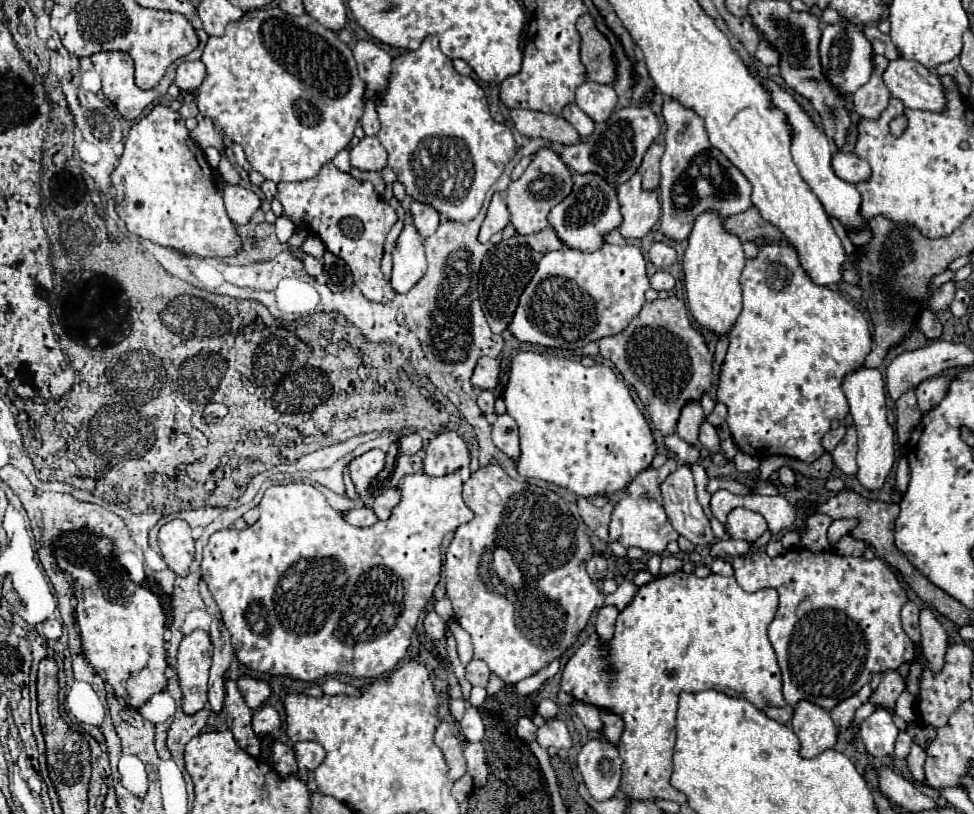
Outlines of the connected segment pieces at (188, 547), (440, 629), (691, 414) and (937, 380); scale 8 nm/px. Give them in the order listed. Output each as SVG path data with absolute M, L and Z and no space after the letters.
M172 520L164 524L158 532L158 544L168 568L178 576L186 576L188 566L194 560L194 540L190 536L188 522Z
M430 610L430 612L426 612L426 616L424 616L424 628L426 628L426 632L428 632L432 638L444 638L446 622L444 622L434 610Z
M698 400L686 402L676 424L676 434L688 444L698 444L698 428L702 420L704 420L704 412L700 408L700 402Z
M932 376L928 380L922 380L916 386L916 396L918 396L918 408L922 412L932 410L934 406L938 406L942 402L942 398L948 392L948 384L950 384L950 376Z

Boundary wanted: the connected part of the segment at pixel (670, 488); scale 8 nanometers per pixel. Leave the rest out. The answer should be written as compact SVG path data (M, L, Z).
M680 466L664 480L662 498L666 516L680 536L688 538L696 546L708 546L714 540L710 522L696 500L690 466Z

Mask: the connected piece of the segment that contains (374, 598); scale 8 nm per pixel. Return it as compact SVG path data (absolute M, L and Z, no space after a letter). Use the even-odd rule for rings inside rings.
M452 472L440 478L428 476L428 474L410 474L404 476L400 482L400 492L402 492L402 500L400 504L392 510L392 516L386 522L378 522L370 528L354 528L350 526L324 498L324 494L320 490L316 490L310 484L286 484L286 486L270 486L264 492L264 498L260 502L260 518L256 524L248 526L246 530L220 530L216 534L210 536L208 544L204 546L204 560L202 560L202 580L206 582L210 594L214 596L220 612L222 612L222 620L232 636L232 646L236 650L236 656L242 664L246 664L248 668L256 670L256 672L268 672L268 674L282 674L282 676L290 676L290 678L298 678L304 682L314 682L318 678L324 678L328 674L336 674L336 672L344 672L344 674L352 674L356 678L376 678L384 672L394 670L394 666L406 656L406 650L410 646L410 636L414 632L414 626L418 622L418 616L422 612L422 608L428 604L428 600L432 598L434 586L440 582L440 542L442 538L456 530L458 526L466 524L472 520L472 510L462 502L462 480L460 480L460 472Z

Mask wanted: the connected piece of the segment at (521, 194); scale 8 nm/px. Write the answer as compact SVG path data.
M548 146L540 148L532 158L530 166L526 168L526 172L508 186L506 204L510 210L510 222L514 224L518 234L536 234L548 228L550 208L560 204L570 194L572 186L574 186L572 170L566 168L566 164L562 164L562 158Z

